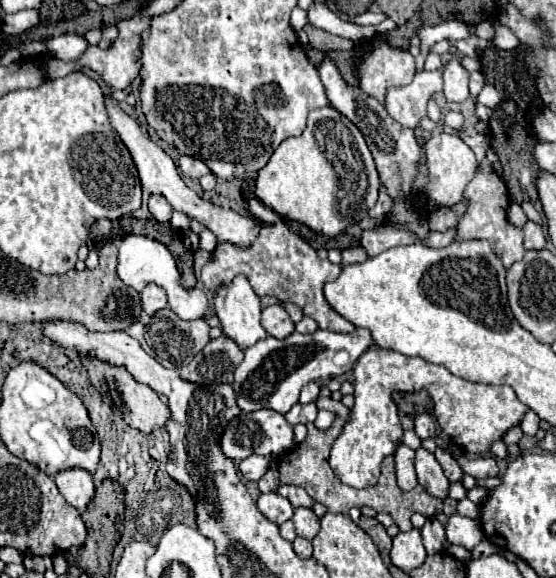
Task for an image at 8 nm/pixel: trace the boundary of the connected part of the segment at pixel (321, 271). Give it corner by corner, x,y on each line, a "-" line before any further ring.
278,221
270,227
262,227
254,245
248,245
246,249
230,243
218,243
208,263
202,267
200,281
204,289
214,295
222,285
230,285
236,275
244,275
258,297
270,295
278,301
298,305
304,315
312,317
318,323
320,329
336,333
354,333
356,327
344,317
340,317
322,295
322,285
326,281
336,279
338,273
340,265
332,265
328,259
320,259
318,253
302,237
298,237
282,221

